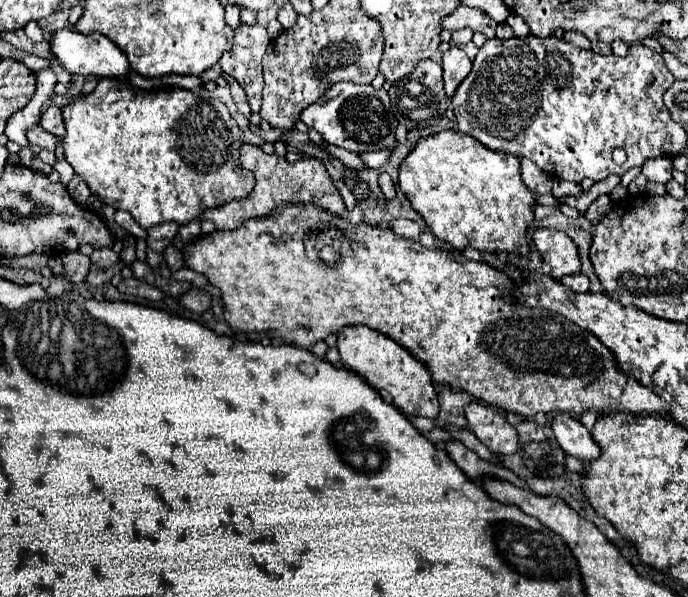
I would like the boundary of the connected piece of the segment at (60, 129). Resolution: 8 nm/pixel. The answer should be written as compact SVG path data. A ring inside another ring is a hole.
M48 106L48 108L42 112L40 126L42 126L44 130L48 130L50 134L62 138L64 132L66 132L66 126L64 126L64 120L62 120L62 110L60 110L58 106Z

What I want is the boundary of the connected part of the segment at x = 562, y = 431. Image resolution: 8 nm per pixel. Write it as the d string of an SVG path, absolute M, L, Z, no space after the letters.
M556 414L552 420L552 430L560 448L582 462L592 462L600 456L600 448L594 442L588 428L570 414Z

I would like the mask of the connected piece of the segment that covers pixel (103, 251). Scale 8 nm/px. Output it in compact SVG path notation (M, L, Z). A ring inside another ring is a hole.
M100 248L90 254L90 260L92 260L92 264L96 264L100 268L108 268L108 266L114 266L120 262L120 254L116 254L112 248Z

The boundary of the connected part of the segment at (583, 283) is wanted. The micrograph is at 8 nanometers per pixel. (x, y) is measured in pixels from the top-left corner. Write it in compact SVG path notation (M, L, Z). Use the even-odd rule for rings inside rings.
M580 272L580 274L570 274L570 276L562 276L560 278L560 282L564 284L564 286L568 286L568 288L572 288L574 292L578 292L578 294L582 294L582 292L586 292L588 290L588 278Z

